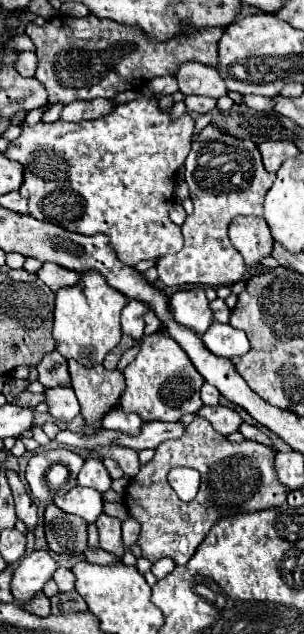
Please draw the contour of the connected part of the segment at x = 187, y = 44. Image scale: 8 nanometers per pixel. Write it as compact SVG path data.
M56 16L44 26L26 26L38 56L36 80L46 88L48 102L76 102L116 96L124 90L140 90L156 76L174 76L184 62L200 62L204 66L218 66L220 28L206 28L192 32L192 36L172 38L170 42L148 42L148 38L132 26L122 26L108 18Z

